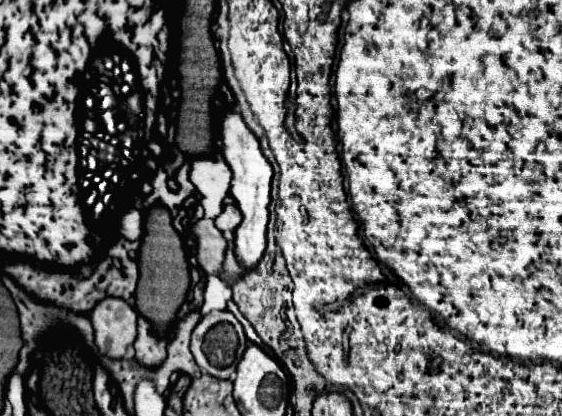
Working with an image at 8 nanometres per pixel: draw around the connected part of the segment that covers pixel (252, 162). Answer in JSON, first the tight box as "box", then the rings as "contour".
{"box":[220,110,272,270],"contour":[[[228,110],[220,122],[220,138],[222,138],[222,156],[232,171],[230,195],[242,212],[243,220],[240,228],[236,228],[234,252],[238,264],[244,270],[256,268],[266,252],[266,230],[268,230],[268,204],[270,204],[270,182],[272,182],[272,166],[264,158],[258,138],[246,126],[244,118],[236,110]]]}

